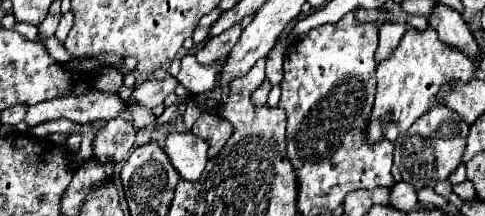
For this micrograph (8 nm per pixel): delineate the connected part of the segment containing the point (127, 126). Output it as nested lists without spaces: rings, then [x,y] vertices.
[[[121,117],[111,119],[107,127],[103,127],[97,137],[93,139],[93,155],[99,163],[111,157],[115,163],[129,155],[135,143],[135,127],[131,121]]]

